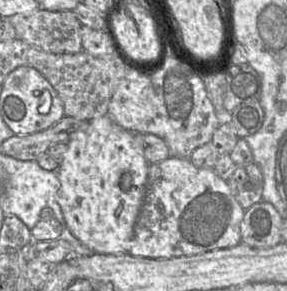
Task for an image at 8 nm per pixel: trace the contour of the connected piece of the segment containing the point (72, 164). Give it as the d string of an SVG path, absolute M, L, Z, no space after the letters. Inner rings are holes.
M104 115L90 120L87 129L75 134L67 147L57 171L63 226L95 254L128 254L149 168L136 135Z

